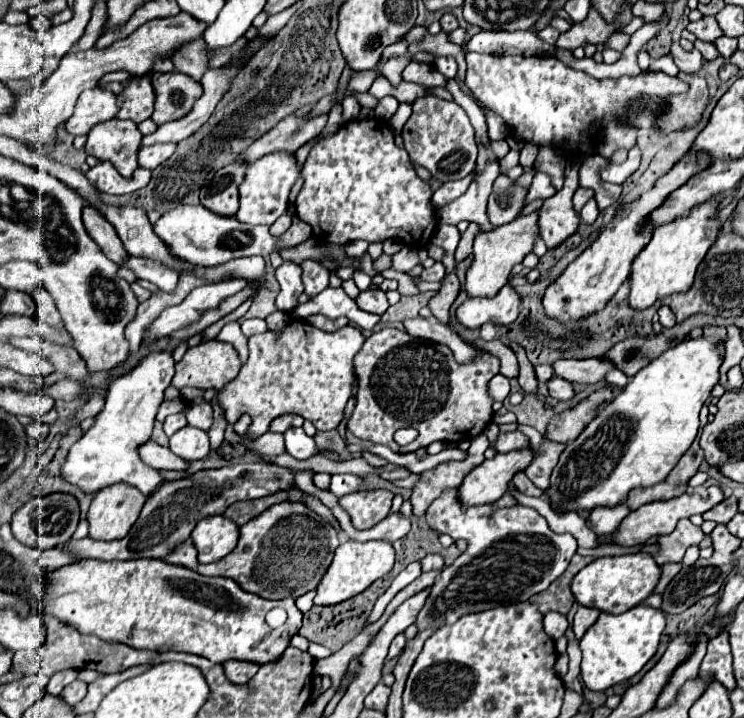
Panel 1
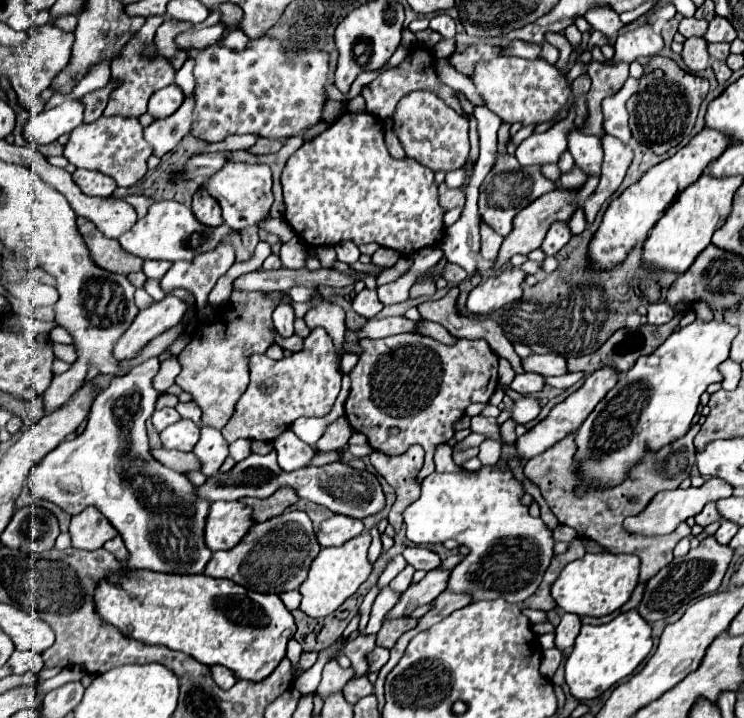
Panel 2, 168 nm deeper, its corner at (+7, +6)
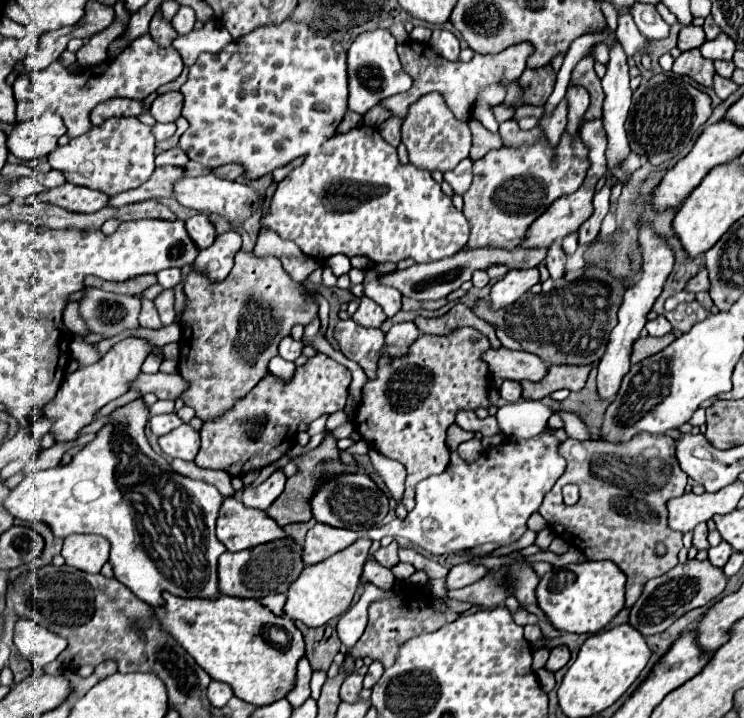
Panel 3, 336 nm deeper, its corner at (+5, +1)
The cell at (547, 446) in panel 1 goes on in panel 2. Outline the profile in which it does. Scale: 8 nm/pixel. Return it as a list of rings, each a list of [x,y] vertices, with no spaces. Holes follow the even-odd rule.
[[[698,425],[692,427],[682,439],[676,439],[668,447],[662,447],[658,451],[646,451],[646,455],[628,471],[626,479],[618,487],[604,487],[600,489],[596,483],[590,483],[586,487],[584,495],[576,495],[574,489],[578,483],[578,463],[574,461],[576,443],[574,433],[566,435],[562,441],[558,441],[554,447],[546,449],[544,453],[532,457],[526,467],[524,475],[530,477],[542,491],[546,503],[550,505],[552,513],[558,517],[560,525],[568,525],[576,529],[578,537],[586,537],[596,541],[600,547],[604,547],[610,553],[632,553],[640,557],[640,583],[646,583],[652,575],[656,575],[658,569],[668,565],[672,561],[672,551],[676,543],[682,537],[690,535],[690,527],[686,522],[680,523],[674,533],[664,537],[644,537],[634,535],[624,529],[624,519],[630,515],[638,515],[638,511],[646,509],[646,505],[652,501],[652,497],[664,489],[678,489],[678,485],[690,475],[690,469],[694,465],[694,437],[698,433]]]

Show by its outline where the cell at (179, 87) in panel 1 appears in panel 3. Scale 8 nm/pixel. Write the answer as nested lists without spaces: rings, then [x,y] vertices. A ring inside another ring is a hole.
[[[168,92],[152,102],[150,114],[156,118],[156,122],[174,122],[182,114],[182,106],[184,96],[180,96],[180,92]]]

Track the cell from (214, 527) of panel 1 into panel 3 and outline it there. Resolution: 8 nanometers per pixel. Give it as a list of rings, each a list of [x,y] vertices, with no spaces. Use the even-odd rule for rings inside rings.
[[[224,498],[216,522],[216,536],[228,552],[240,552],[268,540],[284,538],[286,532],[262,510],[248,508],[236,498]]]

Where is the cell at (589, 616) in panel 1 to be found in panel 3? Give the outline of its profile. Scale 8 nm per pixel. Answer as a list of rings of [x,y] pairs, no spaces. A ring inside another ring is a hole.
[[[556,646],[556,648],[552,648],[552,652],[550,652],[550,658],[548,658],[548,662],[546,662],[546,668],[552,670],[552,672],[556,672],[556,670],[560,670],[568,660],[570,660],[570,650],[568,650],[568,646]]]

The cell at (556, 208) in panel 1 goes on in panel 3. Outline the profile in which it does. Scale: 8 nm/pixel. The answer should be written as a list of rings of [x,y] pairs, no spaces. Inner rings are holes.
[[[554,242],[548,248],[548,254],[546,254],[546,266],[548,266],[548,272],[550,272],[550,278],[552,280],[562,278],[564,264],[566,264],[566,252],[562,250],[562,244],[560,242]]]

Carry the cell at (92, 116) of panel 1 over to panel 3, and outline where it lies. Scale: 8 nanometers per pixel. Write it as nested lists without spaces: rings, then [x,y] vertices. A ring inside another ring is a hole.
[[[44,114],[44,116],[36,118],[36,120],[18,124],[14,128],[14,132],[8,136],[8,150],[20,160],[38,160],[38,158],[48,156],[52,150],[58,148],[58,138],[62,134],[66,134],[66,128],[64,128],[64,122],[60,120],[60,116]]]

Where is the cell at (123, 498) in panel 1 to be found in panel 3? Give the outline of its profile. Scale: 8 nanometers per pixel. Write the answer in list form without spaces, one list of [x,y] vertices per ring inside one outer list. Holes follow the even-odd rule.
[[[66,536],[62,556],[68,566],[74,566],[84,572],[100,572],[100,568],[108,562],[108,540],[102,536]]]

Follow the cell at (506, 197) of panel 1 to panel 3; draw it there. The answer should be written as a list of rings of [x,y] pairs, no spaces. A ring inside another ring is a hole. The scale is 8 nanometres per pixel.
[[[562,134],[562,140],[556,150],[548,146],[548,142],[536,142],[532,146],[520,148],[498,148],[490,150],[486,156],[474,162],[474,182],[470,190],[464,194],[464,216],[470,222],[470,240],[472,248],[516,248],[524,240],[526,228],[560,196],[576,192],[586,178],[588,170],[588,148],[580,138],[572,138],[570,134]]]

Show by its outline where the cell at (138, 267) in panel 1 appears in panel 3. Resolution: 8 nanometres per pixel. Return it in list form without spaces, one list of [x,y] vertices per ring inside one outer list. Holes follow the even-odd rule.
[[[168,268],[164,272],[158,272],[156,278],[162,288],[174,288],[180,282],[180,268]]]

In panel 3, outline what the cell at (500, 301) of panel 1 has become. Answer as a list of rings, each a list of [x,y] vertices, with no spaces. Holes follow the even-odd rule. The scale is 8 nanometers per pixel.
[[[538,268],[530,270],[508,270],[508,274],[492,284],[490,288],[490,308],[500,310],[510,304],[514,304],[526,290],[530,290],[534,284],[540,282]]]

